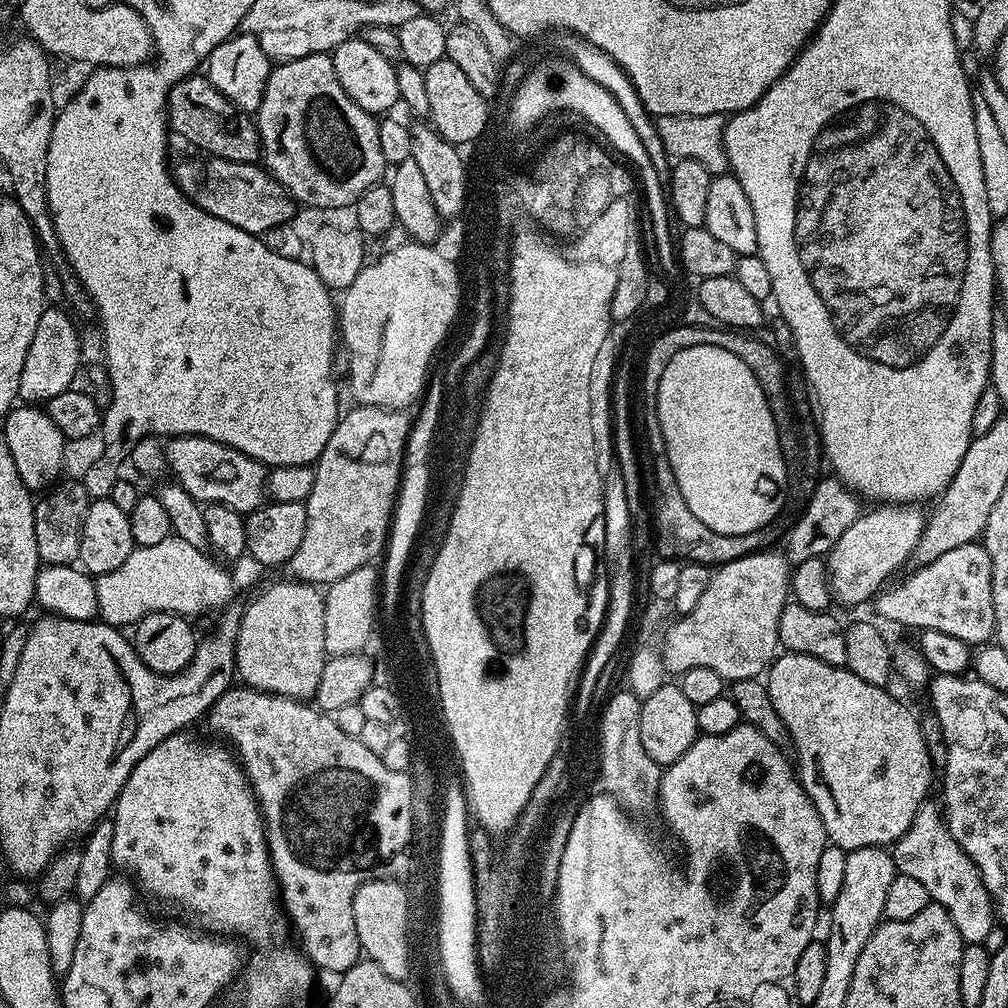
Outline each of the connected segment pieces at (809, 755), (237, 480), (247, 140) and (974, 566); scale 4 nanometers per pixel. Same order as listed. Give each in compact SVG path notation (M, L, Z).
M785 651L783 654L777 655L767 669L766 683L770 694L770 702L774 702L774 710L778 710L782 722L788 727L792 735L792 748L794 753L796 752L797 758L800 759L798 779L812 800L812 805L815 806L822 818L825 837L835 847L843 848L847 853L859 848L891 846L900 840L902 834L906 834L906 830L910 830L910 822L914 822L914 814L918 814L920 807L929 799L928 791L932 788L932 756L928 753L928 744L924 741L924 732L920 729L915 714L902 701L895 700L888 693L889 689L887 687L870 685L869 682L864 682L861 678L858 678L858 675L854 674L847 666L843 668L830 666L818 658L807 656L801 652Z
M173 436L166 444L166 464L174 475L175 483L183 487L201 505L221 504L230 506L236 512L247 514L266 503L269 469L262 462L242 454L238 449L214 442L205 436Z
M193 74L179 80L168 95L168 123L171 131L184 140L189 140L196 148L205 148L208 154L220 156L223 160L233 160L250 164L261 159L260 131L251 115L237 115L237 120L228 124L230 105L228 100L208 83L203 75Z
M973 542L966 546L958 546L958 550L949 550L948 553L942 554L942 558L934 558L934 562L909 573L901 584L893 583L875 597L876 612L882 619L889 620L892 624L901 624L904 628L942 630L942 634L962 638L962 642L970 646L987 645L995 637L992 563L990 554L986 554L983 543Z

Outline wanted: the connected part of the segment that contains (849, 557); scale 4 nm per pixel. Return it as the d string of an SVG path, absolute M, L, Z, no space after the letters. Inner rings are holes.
M876 506L873 512L865 511L849 526L846 534L834 542L834 546L828 551L826 563L828 565L828 581L832 587L832 595L835 603L839 604L864 604L873 599L893 579L892 575L903 564L912 559L914 546L918 546L918 540L922 538L926 523L925 513L919 512L916 506Z

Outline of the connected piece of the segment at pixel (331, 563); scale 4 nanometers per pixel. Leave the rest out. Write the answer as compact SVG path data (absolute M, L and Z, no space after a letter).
M352 406L348 412L345 411L340 419L336 421L336 429L334 434L330 434L330 442L326 442L326 450L322 450L322 454L316 460L314 465L314 482L312 489L308 495L308 499L304 504L306 510L306 534L302 537L302 546L298 546L298 554L294 554L294 558L290 558L290 562L286 565L287 571L295 579L305 583L317 586L327 586L338 582L338 578L346 578L346 574L351 574L354 570L358 570L364 564L372 564L375 556L385 551L386 541L390 535L390 525L394 515L394 509L398 499L398 489L402 479L402 469L404 466L404 442L408 439L408 430L410 427L409 417L404 417L403 411L397 410L392 406Z

